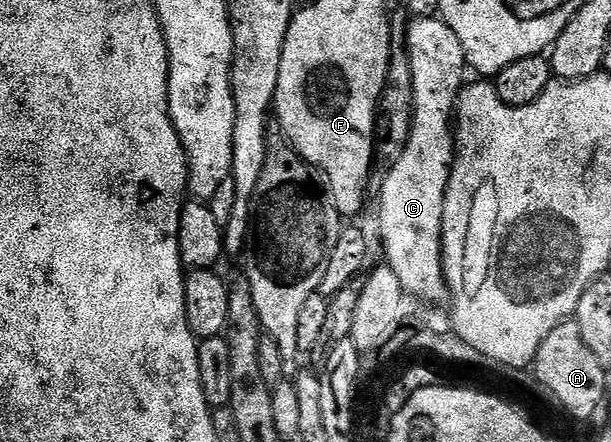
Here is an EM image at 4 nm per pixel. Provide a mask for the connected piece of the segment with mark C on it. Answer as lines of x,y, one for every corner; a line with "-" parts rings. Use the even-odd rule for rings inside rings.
420,17
410,22
407,31
407,50
411,56
411,67
413,69
413,95
415,96
415,122
411,125
411,134
409,135
409,143
405,147
401,159
397,159
397,164
393,167
393,171
389,171
389,175
385,179
385,183
381,187
381,191
377,194
379,201
379,233
383,236
383,249
387,252
385,257
386,264
390,265
393,271
397,271
397,279
401,279
401,287
408,294
411,293
415,297
420,297
423,301
439,301
447,293
447,281
443,278
443,265
445,269
445,258
443,256
443,204
445,203
445,191
449,183
449,175
451,174
451,166
455,163
455,135
453,132
453,114
455,111
455,103
459,99
459,90
464,88
463,69
465,70
465,58
463,56
463,48
457,39
457,35
453,35
453,31
447,26
442,19
435,17

